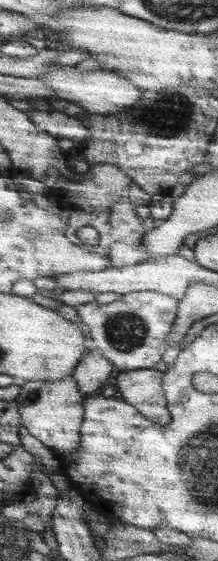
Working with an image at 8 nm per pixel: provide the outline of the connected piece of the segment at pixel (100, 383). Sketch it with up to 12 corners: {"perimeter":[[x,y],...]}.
{"perimeter":[[91,350],[73,378],[91,398],[105,390],[113,362]]}

